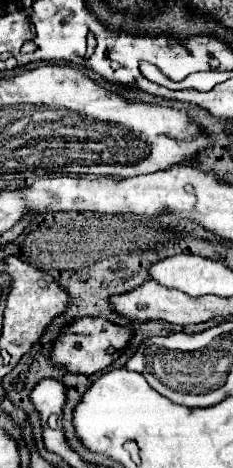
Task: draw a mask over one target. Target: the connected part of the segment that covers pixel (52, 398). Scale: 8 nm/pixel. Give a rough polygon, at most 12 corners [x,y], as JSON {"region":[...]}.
{"region":[[41,380],[31,402],[41,414],[45,446],[47,426],[59,426],[67,386]]}

